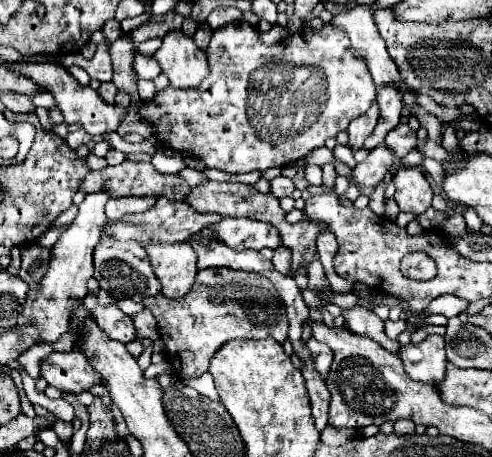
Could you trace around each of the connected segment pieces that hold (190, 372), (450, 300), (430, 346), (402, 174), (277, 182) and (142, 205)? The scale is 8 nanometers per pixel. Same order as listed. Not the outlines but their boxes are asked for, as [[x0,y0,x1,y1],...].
[[144,268,288,380],[408,294,468,324],[398,334,446,384],[394,166,432,214],[270,176,294,198],[104,198,154,220]]

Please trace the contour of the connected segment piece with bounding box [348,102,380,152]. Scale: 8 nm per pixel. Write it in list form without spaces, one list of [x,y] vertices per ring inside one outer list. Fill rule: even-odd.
[[[376,102],[372,104],[372,108],[368,108],[368,112],[356,120],[352,120],[352,124],[348,126],[348,136],[350,136],[350,148],[356,152],[362,148],[362,142],[372,134],[376,122],[378,122],[378,108]]]

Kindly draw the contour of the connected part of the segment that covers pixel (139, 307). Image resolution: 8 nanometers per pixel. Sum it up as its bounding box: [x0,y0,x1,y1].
[117,299,144,316]

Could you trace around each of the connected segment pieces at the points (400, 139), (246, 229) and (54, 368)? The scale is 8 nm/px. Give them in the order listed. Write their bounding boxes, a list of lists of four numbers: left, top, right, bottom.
[[386,124,416,158],[198,218,280,250],[42,352,102,392]]

